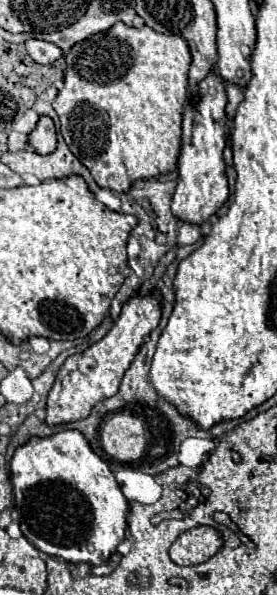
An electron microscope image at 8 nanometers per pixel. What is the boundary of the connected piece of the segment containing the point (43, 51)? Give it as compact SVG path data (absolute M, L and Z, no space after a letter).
M26 40L26 50L30 54L32 60L36 60L38 64L52 64L54 60L58 60L60 56L64 56L64 52L50 44L50 42L44 42L44 40Z

